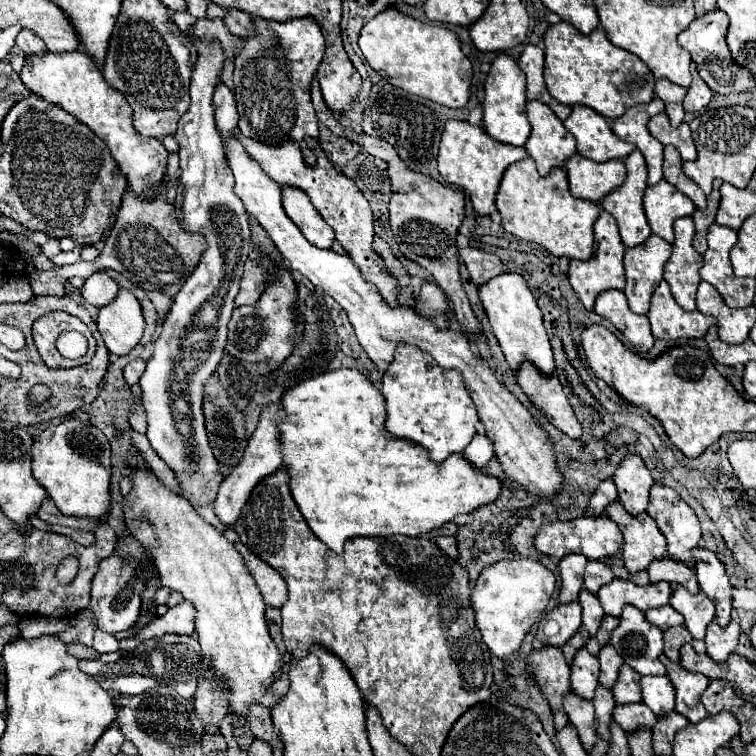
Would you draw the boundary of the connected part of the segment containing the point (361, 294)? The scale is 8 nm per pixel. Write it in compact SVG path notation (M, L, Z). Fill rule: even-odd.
M234 135L224 139L224 153L228 167L236 179L234 193L242 199L248 215L264 227L264 231L268 233L276 249L282 253L286 265L292 267L292 271L298 271L308 277L318 289L326 291L342 305L342 309L348 313L352 327L356 329L356 337L362 349L374 361L374 365L378 369L384 369L390 363L388 353L392 357L394 349L404 343L428 351L442 369L456 369L458 373L462 373L464 385L478 409L478 417L486 429L486 437L494 443L494 451L502 463L504 473L524 485L532 495L554 497L558 493L558 487L562 485L562 475L556 467L556 455L546 431L542 431L532 419L530 411L512 393L508 393L508 389L504 389L504 385L496 379L488 363L478 357L470 339L464 333L456 333L450 329L438 331L430 321L416 315L410 307L392 309L380 297L380 291L372 283L364 281L360 269L350 257L338 255L332 249L316 249L300 233L300 229L288 219L282 209L282 187L276 185L276 181L272 181L260 169L260 165L252 161L252 157L248 157L248 151L240 145L240 141L236 141Z

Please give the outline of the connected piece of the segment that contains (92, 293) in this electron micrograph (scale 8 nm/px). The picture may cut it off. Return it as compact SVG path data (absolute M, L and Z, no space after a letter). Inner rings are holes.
M98 271L86 279L86 285L80 291L82 291L82 297L90 305L100 309L100 307L104 307L116 299L120 287L116 285L116 281L112 277L106 275L106 271Z

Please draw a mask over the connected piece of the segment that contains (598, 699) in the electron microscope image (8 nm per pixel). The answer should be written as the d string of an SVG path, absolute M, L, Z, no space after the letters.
M602 685L596 687L596 695L594 695L594 707L596 707L596 733L602 737L602 739L610 739L610 721L612 721L612 709L616 707L614 703L614 697L612 697L612 691L610 689L604 689Z

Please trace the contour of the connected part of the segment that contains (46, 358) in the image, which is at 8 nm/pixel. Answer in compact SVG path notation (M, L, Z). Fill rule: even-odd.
M40 353L40 357L48 367L76 367L76 365L82 365L78 361L62 357L60 353Z

